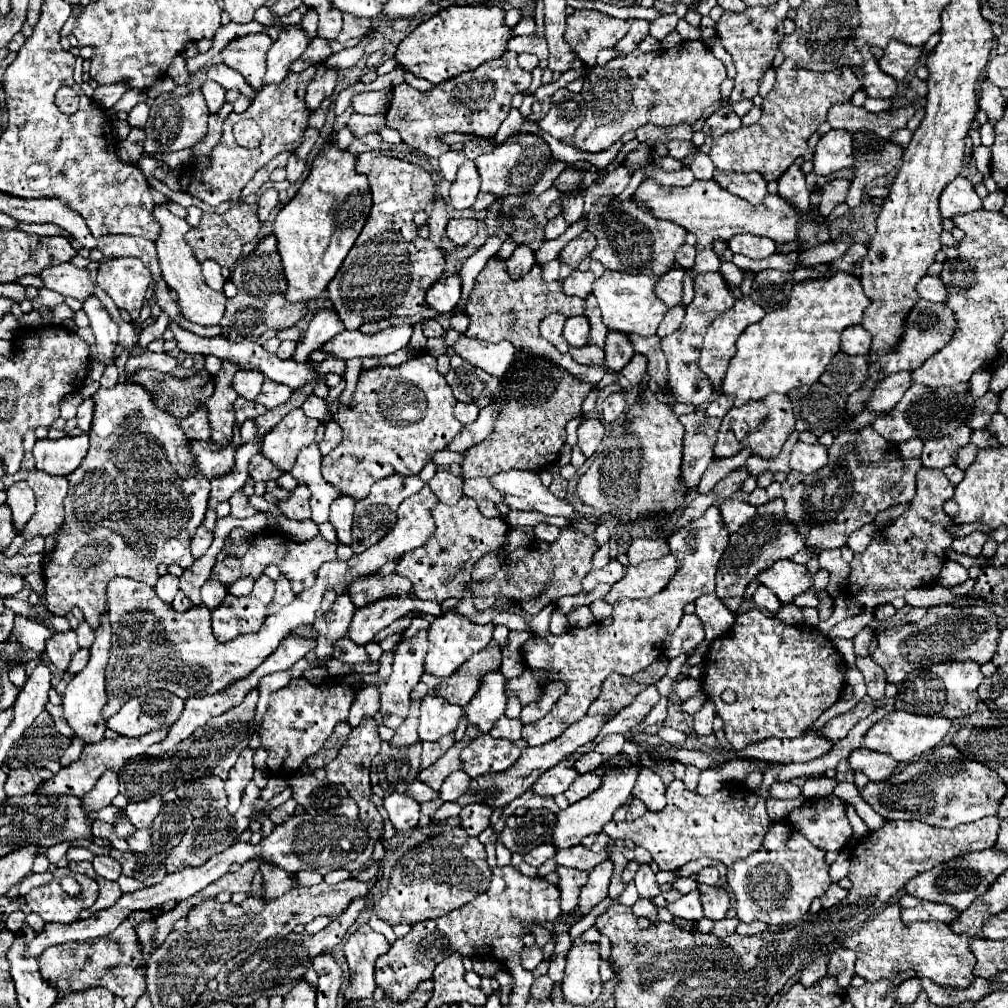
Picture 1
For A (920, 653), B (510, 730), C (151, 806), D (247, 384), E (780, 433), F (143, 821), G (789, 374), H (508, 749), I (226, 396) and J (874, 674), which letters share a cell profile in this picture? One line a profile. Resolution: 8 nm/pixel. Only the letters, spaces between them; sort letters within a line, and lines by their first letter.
A
B
C F
D
E
G
H
I
J

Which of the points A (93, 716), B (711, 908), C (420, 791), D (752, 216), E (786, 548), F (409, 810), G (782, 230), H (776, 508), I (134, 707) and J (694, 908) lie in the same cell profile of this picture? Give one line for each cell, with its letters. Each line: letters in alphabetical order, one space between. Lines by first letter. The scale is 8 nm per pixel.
A
B
C
D G
E H
F
I
J

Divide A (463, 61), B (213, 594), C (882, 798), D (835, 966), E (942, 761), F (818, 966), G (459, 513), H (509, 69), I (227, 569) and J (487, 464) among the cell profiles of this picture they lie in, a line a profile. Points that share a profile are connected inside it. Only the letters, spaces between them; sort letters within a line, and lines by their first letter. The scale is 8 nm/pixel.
A
B
C E
D
F
G
H
I
J

